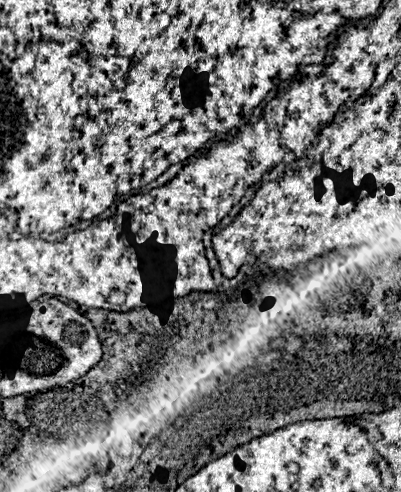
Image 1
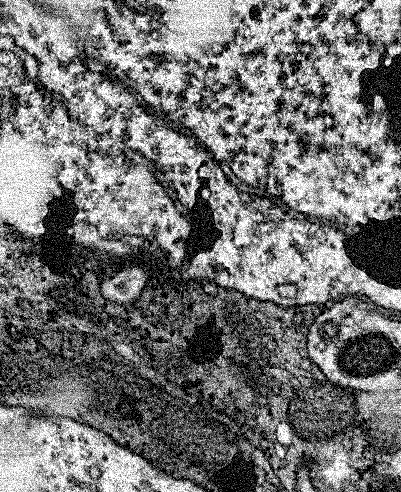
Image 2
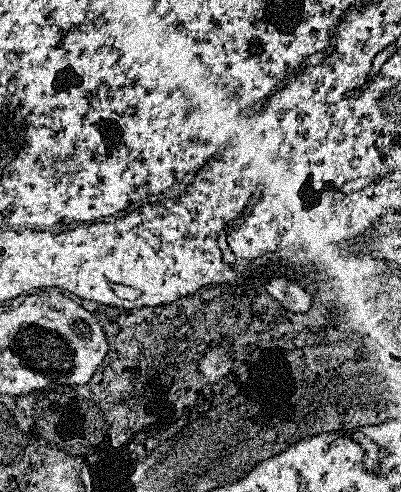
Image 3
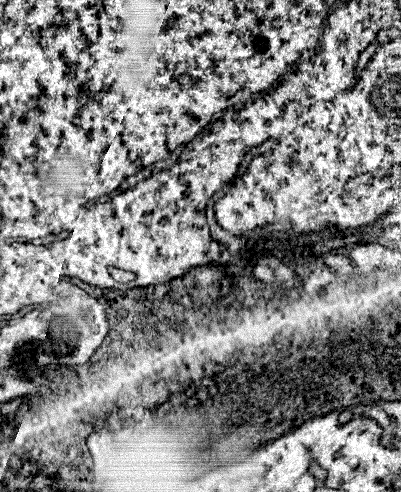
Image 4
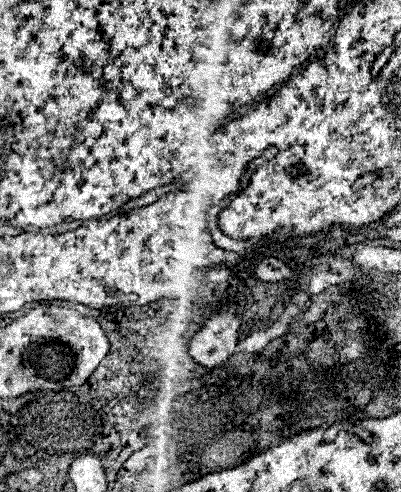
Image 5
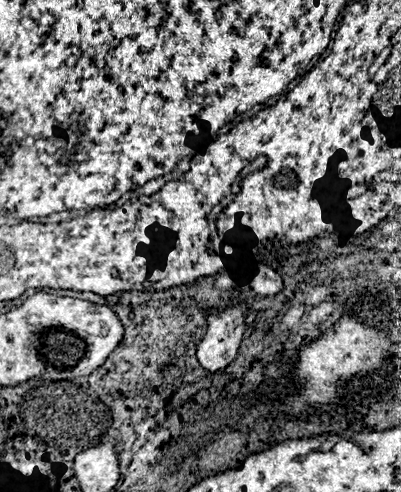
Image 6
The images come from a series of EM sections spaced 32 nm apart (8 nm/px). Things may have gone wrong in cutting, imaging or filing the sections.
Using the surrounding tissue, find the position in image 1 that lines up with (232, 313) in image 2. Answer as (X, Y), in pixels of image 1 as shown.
(176, 319)

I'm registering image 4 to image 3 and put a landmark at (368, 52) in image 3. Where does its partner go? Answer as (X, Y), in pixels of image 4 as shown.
(352, 49)

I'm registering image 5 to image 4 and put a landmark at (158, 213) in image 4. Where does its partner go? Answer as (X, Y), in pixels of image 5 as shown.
(161, 237)

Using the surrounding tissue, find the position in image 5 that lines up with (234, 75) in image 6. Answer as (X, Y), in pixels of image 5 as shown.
(232, 61)

